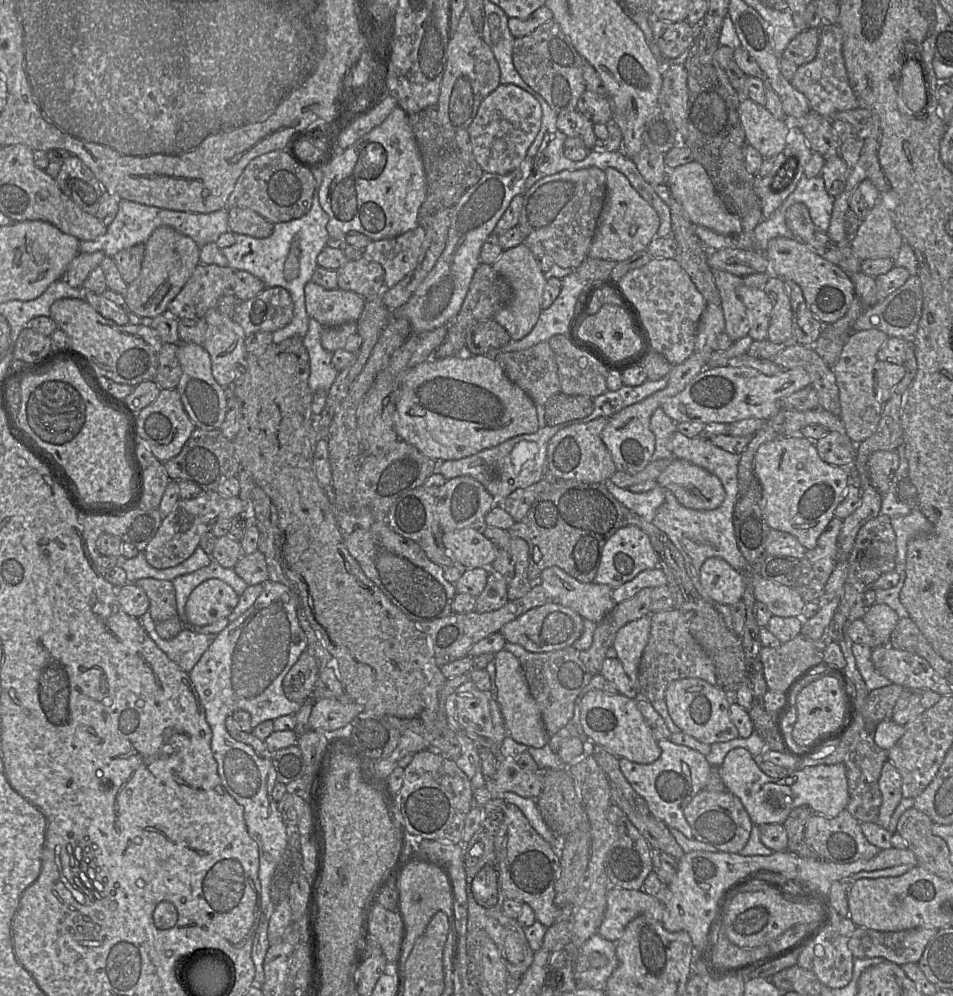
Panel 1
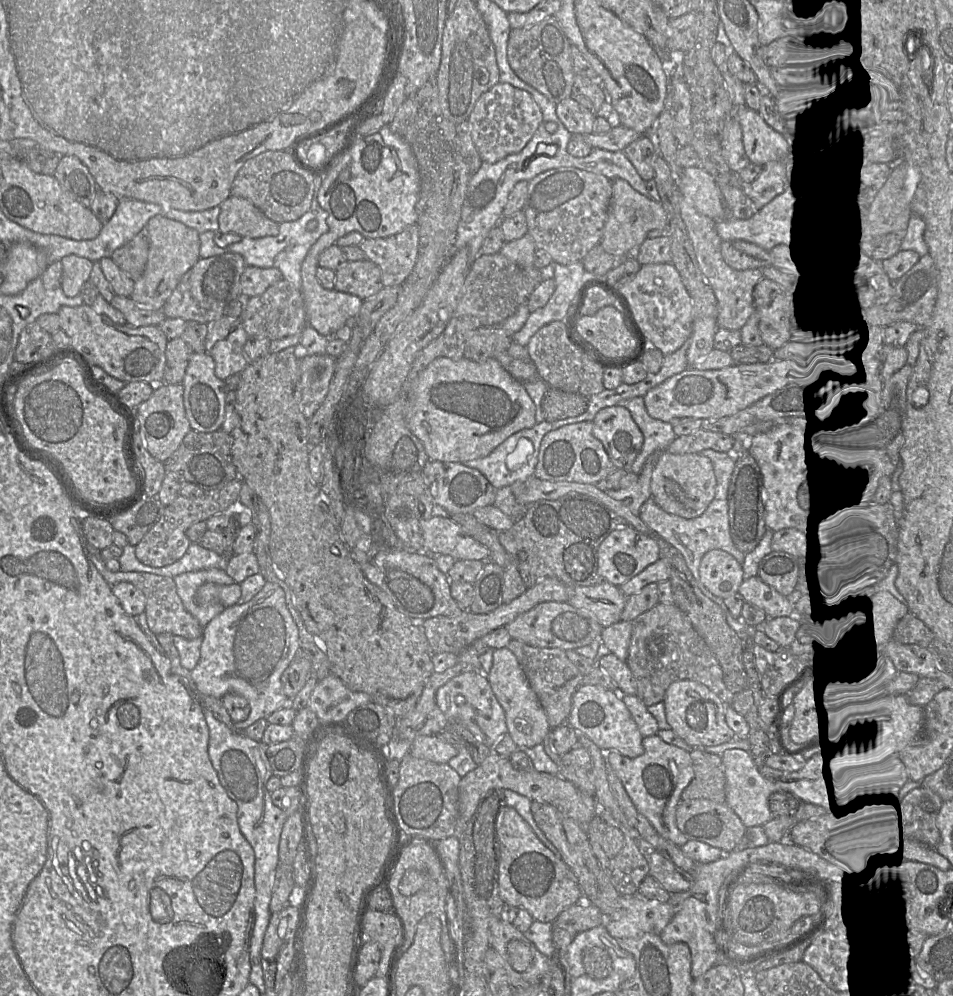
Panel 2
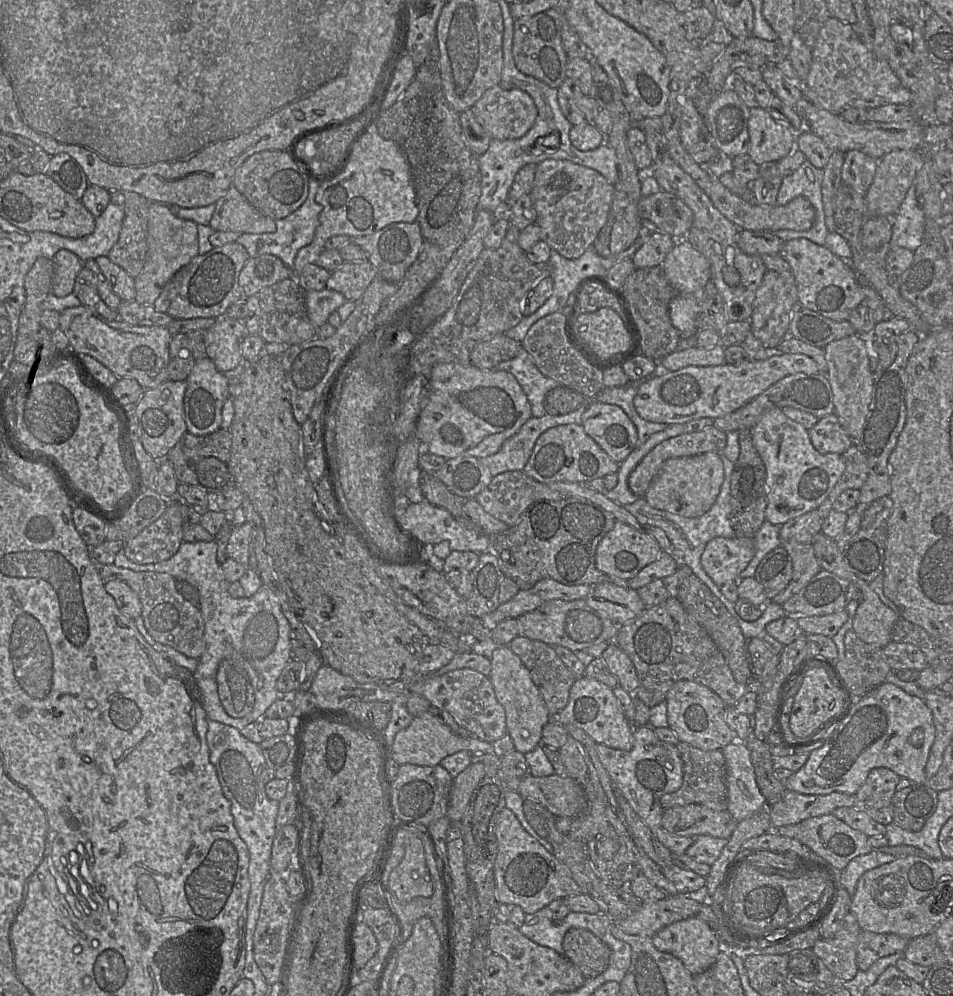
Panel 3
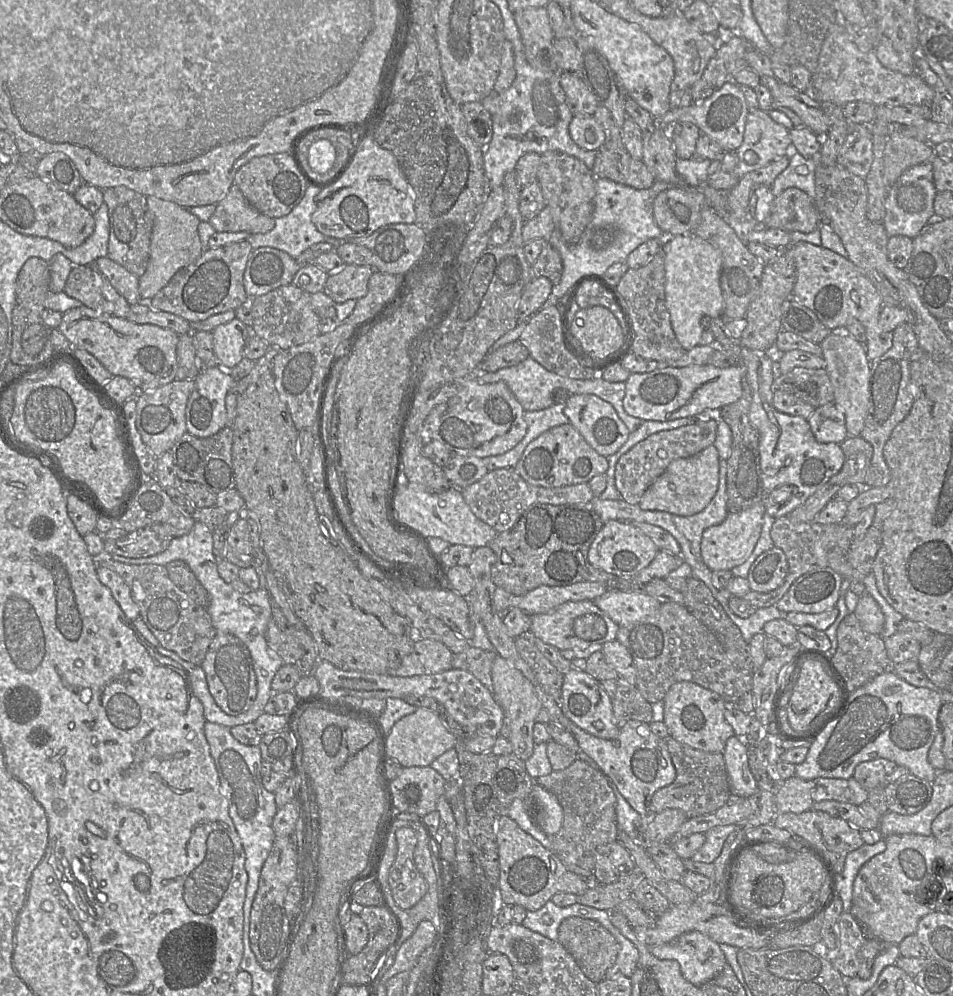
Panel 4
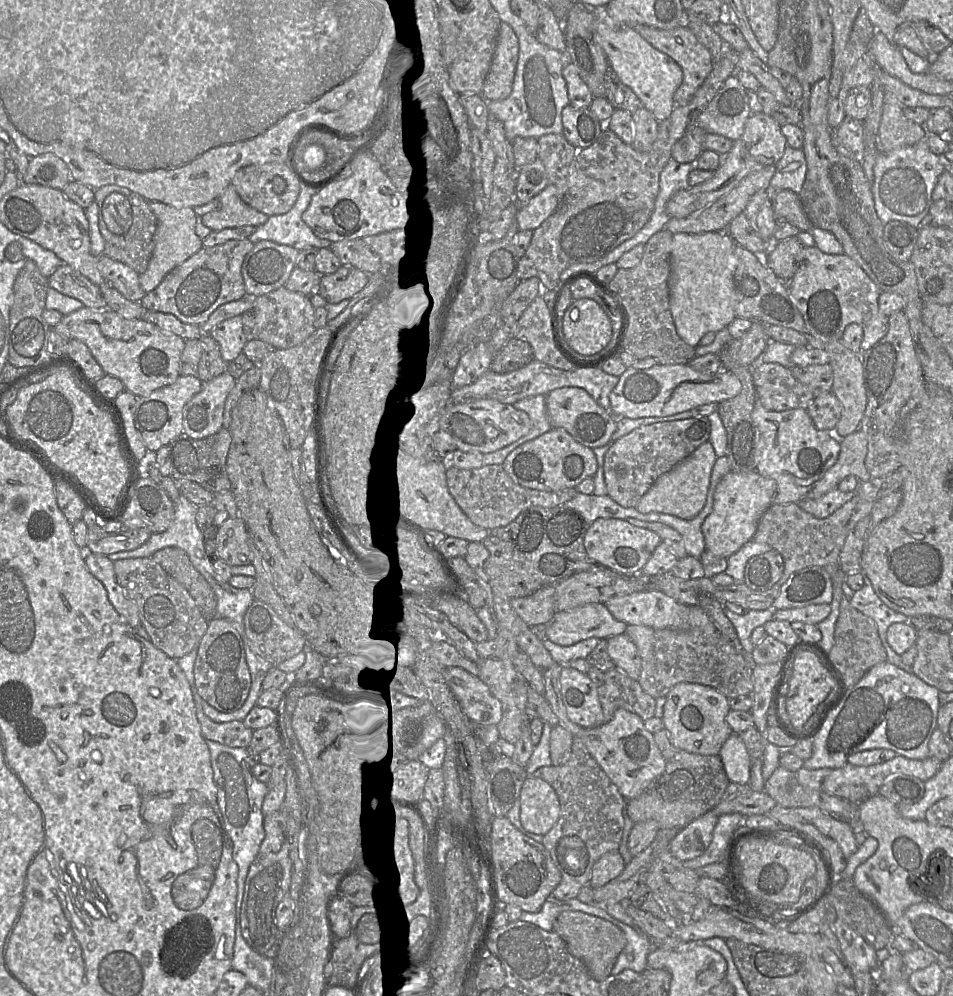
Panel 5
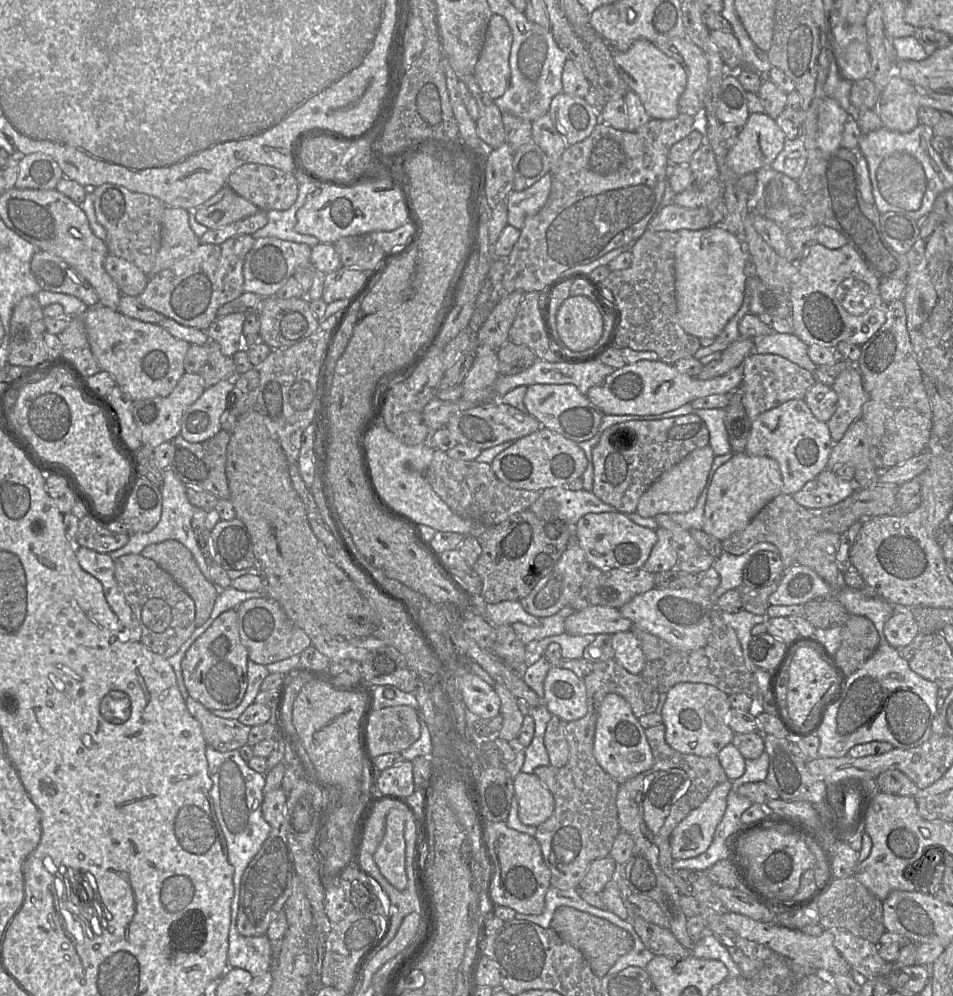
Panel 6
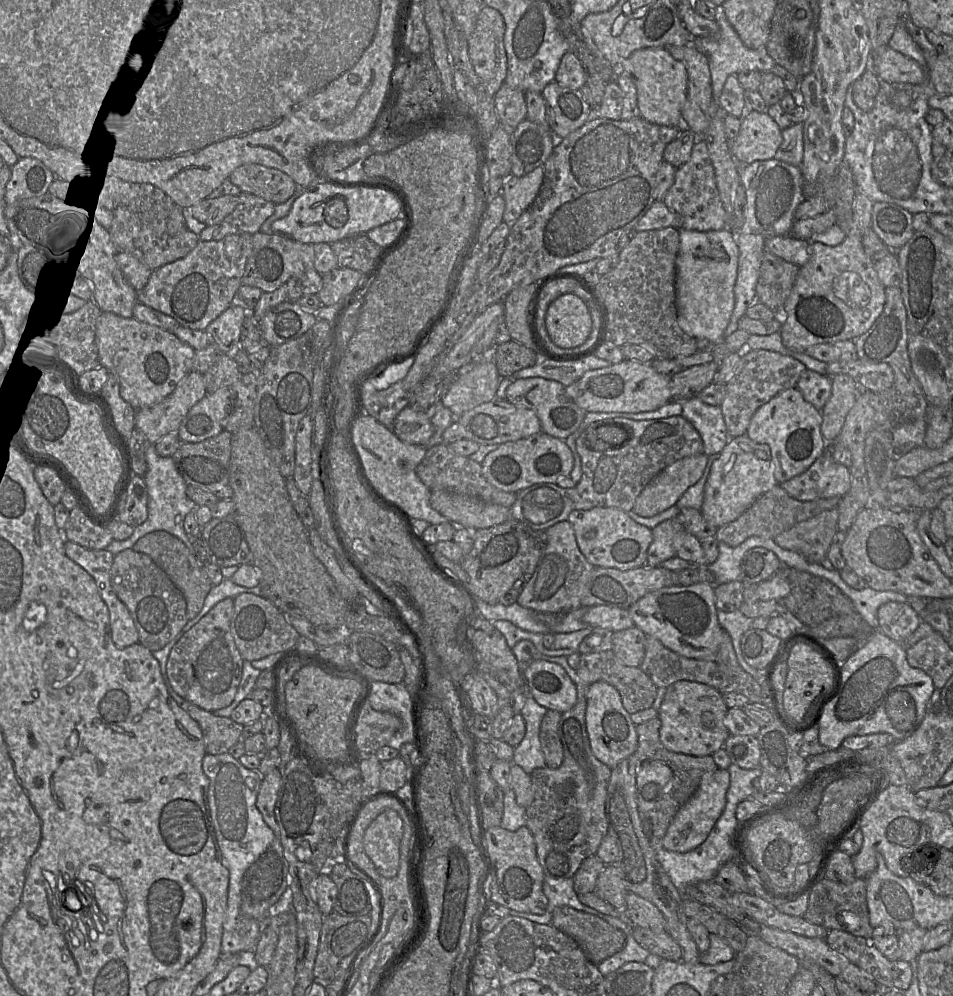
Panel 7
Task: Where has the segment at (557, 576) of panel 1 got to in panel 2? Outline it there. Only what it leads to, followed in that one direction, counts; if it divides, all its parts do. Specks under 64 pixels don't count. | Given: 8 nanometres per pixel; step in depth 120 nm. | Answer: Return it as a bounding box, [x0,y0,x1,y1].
[568,581,626,628]

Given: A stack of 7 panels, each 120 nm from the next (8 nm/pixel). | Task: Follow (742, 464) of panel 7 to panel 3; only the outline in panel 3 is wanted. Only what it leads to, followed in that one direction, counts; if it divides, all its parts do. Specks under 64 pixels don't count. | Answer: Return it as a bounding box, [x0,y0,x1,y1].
[701,537,755,587]

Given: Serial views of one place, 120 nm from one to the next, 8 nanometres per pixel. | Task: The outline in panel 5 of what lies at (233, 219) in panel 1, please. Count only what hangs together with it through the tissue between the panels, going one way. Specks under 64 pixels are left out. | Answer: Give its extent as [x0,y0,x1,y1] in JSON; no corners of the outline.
[201,184,269,231]

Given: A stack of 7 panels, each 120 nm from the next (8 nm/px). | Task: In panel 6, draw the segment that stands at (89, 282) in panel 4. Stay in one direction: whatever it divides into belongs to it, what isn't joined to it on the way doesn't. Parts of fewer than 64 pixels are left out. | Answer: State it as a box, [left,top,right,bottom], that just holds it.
[30,251,99,307]

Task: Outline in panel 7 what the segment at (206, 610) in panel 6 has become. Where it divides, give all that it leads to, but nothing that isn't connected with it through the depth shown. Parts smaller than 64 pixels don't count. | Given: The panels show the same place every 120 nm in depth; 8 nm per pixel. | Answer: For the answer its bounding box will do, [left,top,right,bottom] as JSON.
[131,530,214,620]

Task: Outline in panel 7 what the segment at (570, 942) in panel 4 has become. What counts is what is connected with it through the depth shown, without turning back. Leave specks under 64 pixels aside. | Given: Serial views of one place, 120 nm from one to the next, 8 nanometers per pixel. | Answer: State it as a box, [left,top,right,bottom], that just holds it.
[551,906,626,965]

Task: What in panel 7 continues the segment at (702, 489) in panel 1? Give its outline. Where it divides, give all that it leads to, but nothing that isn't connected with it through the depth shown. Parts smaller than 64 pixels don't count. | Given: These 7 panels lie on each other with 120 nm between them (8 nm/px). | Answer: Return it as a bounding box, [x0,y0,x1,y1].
[633,453,708,517]

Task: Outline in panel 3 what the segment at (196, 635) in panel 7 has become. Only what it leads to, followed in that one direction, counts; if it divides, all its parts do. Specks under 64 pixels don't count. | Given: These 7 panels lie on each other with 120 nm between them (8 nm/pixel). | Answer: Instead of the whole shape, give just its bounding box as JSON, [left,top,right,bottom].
[216,659,254,718]

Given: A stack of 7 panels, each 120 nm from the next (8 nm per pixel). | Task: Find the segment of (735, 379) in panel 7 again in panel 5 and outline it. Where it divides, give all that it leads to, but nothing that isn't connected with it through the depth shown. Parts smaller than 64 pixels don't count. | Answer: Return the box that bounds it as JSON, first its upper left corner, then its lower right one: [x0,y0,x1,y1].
[748,362,815,410]

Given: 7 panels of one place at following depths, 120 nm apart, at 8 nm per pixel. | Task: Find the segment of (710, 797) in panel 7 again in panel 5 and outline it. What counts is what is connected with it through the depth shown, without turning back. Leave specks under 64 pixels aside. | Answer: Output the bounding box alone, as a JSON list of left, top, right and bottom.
[670,810,718,861]

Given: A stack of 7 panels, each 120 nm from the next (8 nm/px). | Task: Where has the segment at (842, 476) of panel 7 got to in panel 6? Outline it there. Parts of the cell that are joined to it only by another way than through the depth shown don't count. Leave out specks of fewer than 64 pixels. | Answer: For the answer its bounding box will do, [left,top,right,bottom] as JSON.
[791,469,857,509]

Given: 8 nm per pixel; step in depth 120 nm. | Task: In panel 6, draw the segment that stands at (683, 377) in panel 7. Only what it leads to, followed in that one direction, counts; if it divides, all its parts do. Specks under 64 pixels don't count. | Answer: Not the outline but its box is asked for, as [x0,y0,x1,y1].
[696,338,754,380]

